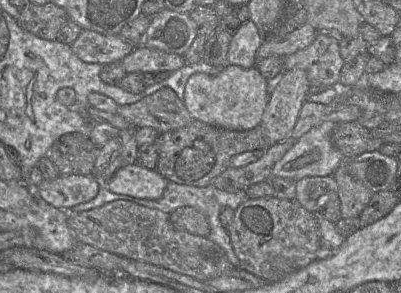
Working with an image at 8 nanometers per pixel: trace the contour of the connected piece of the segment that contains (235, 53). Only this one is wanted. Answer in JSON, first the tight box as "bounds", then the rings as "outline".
{"bounds":[227,19,262,69],"outline":[[[250,19],[242,23],[238,31],[231,36],[227,62],[246,69],[254,67],[261,42],[262,36],[256,25]]]}

